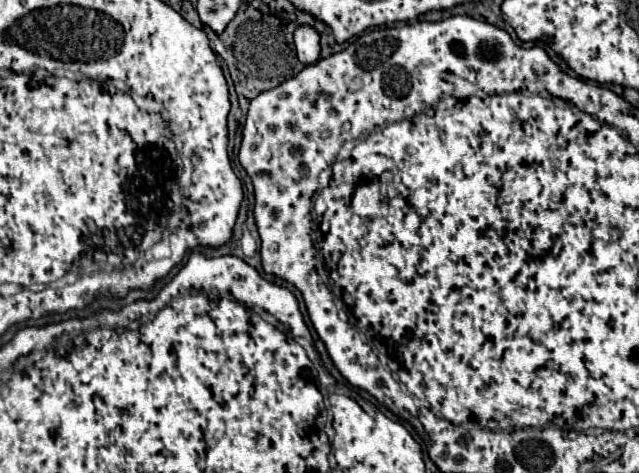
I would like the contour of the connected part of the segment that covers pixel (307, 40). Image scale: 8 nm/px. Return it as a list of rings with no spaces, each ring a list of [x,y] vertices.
[[[309,24],[299,26],[295,30],[295,48],[297,48],[297,58],[303,64],[315,64],[319,60],[319,54],[321,54],[319,32]]]

